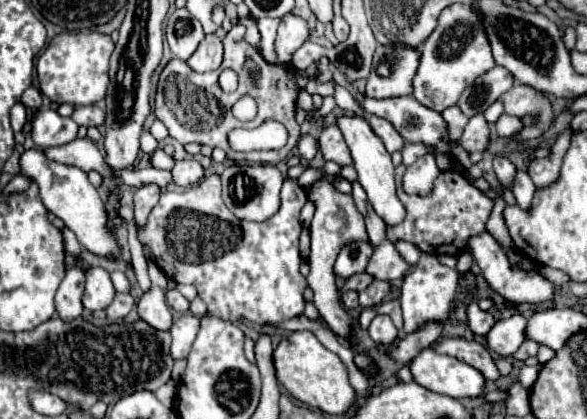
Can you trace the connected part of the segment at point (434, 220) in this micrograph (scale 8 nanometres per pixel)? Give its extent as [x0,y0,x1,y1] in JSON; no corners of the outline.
[388,164,494,254]

